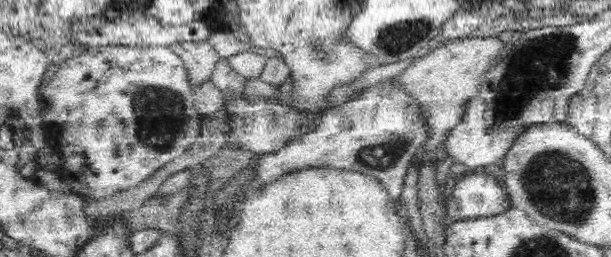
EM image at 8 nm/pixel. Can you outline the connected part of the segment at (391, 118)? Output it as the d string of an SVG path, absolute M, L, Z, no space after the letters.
M400 80L376 83L351 101L328 106L320 113L316 127L295 137L282 149L264 157L258 155L257 178L245 189L244 199L254 195L268 180L300 168L345 168L372 175L382 182L394 203L402 193L404 177L417 149L429 141L429 124L417 97Z

